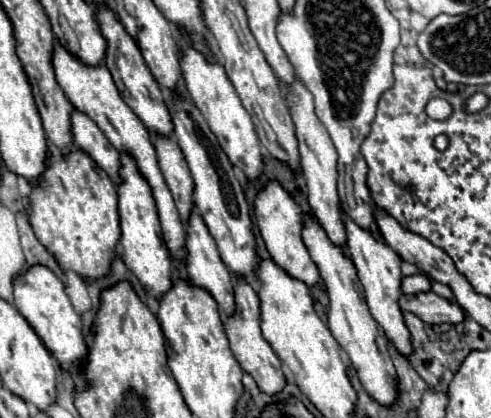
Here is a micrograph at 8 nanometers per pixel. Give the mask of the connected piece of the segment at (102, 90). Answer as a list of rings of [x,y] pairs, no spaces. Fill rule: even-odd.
[[[58,40],[54,44],[54,52],[52,52],[52,66],[54,66],[56,82],[60,84],[60,88],[68,96],[68,100],[98,124],[98,128],[106,134],[106,138],[110,140],[110,144],[118,152],[128,152],[136,160],[142,176],[152,186],[154,200],[158,206],[158,216],[162,222],[164,242],[176,258],[184,258],[184,224],[180,220],[180,214],[178,214],[174,200],[172,200],[172,194],[162,178],[160,168],[158,168],[158,160],[156,160],[156,152],[154,152],[154,146],[150,140],[150,132],[142,124],[142,120],[132,112],[132,108],[120,98],[120,92],[112,80],[112,74],[108,72],[108,68],[104,64],[88,66],[88,64],[80,62],[80,58],[72,58],[72,54],[68,54],[68,50],[64,50],[64,46]]]

